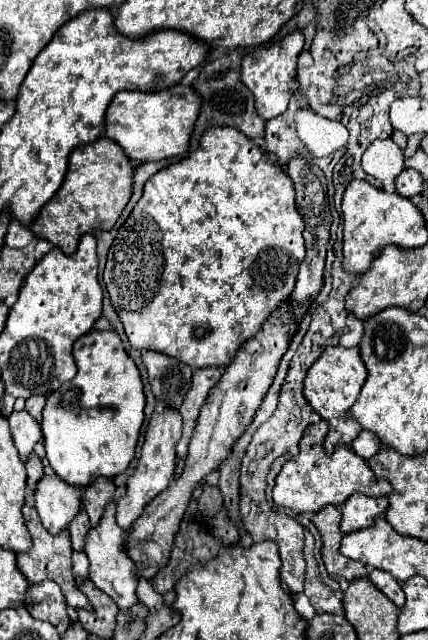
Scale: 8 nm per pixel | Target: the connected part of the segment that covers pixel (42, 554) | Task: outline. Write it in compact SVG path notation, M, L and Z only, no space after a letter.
M24 506L22 508L22 514L24 514L24 522L26 522L26 528L30 530L30 536L32 536L32 548L28 552L22 552L18 554L18 568L20 572L28 578L28 582L36 584L36 582L42 582L42 580L54 580L62 592L64 592L64 598L66 598L66 604L72 606L72 608L90 608L90 602L88 598L78 590L76 582L74 582L74 574L72 574L72 560L70 560L70 554L72 554L72 546L70 546L70 534L66 530L62 530L58 536L50 536L42 524L40 524L40 518L36 514L36 510L32 506Z

